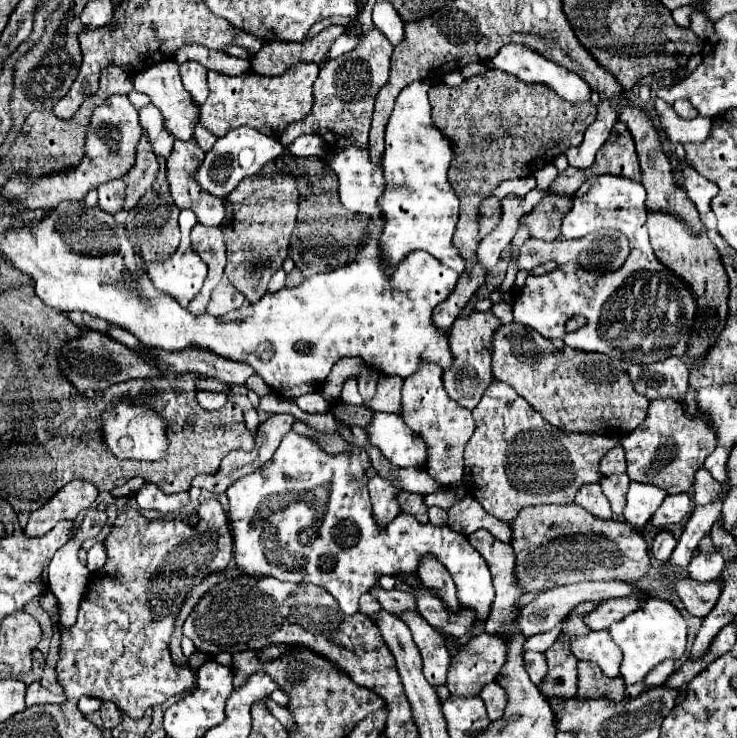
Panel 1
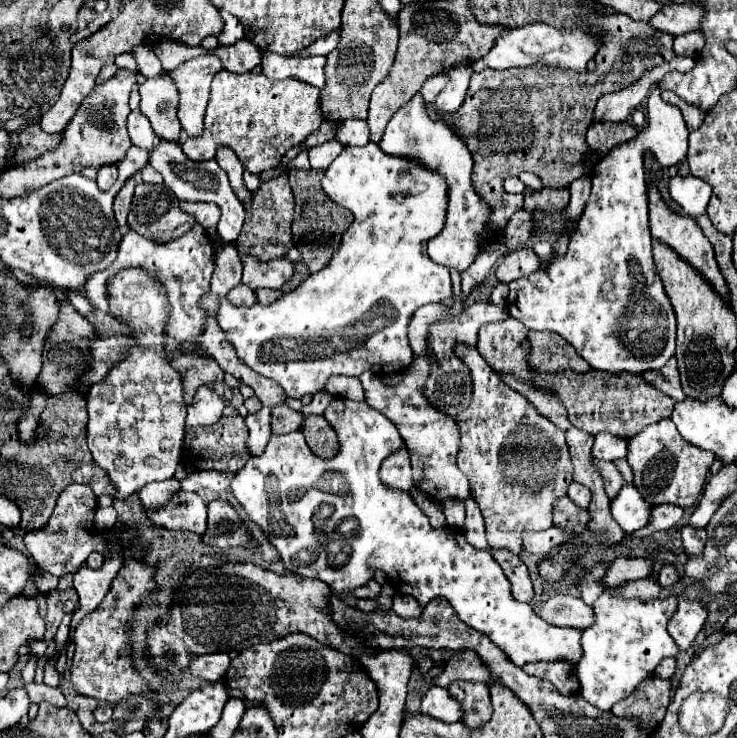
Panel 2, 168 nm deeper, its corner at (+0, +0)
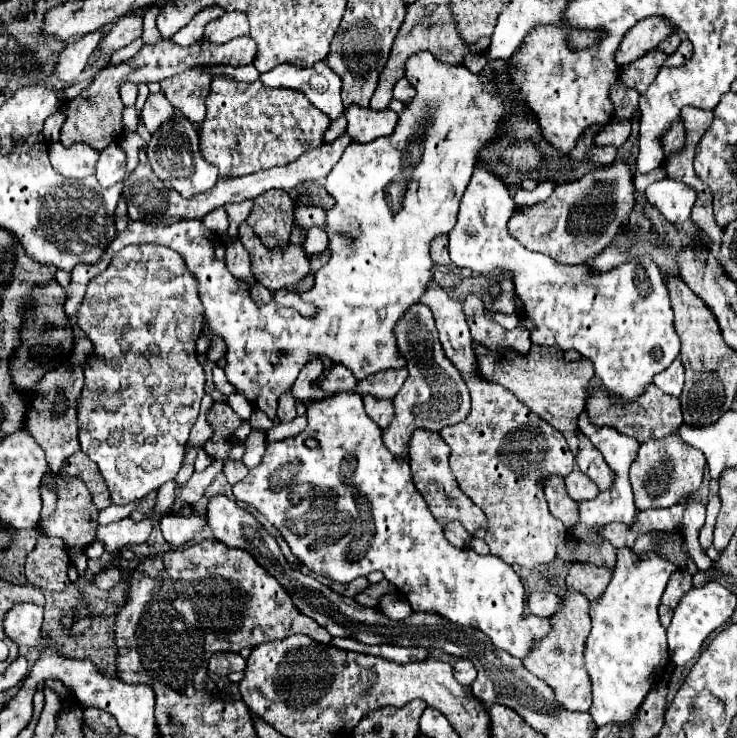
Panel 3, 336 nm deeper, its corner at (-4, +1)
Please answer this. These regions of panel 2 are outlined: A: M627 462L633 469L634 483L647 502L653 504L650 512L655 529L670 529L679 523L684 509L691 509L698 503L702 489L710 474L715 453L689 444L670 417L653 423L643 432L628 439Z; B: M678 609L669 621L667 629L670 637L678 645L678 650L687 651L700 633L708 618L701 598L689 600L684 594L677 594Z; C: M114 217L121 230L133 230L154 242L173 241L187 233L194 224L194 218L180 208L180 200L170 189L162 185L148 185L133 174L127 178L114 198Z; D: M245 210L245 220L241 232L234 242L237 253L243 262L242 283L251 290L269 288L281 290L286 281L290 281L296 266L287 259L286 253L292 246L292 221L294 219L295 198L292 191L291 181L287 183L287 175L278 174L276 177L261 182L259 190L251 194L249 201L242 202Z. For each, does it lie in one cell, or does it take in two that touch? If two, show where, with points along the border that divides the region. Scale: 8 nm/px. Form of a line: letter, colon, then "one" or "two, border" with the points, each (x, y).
A: two, border (654, 506), (660, 503), (671, 503), (678, 504), (684, 508)
B: one
C: two, border (139, 181), (133, 189), (127, 213), (128, 228)
D: two, border (284, 256), (261, 261), (255, 256), (248, 254), (242, 260)

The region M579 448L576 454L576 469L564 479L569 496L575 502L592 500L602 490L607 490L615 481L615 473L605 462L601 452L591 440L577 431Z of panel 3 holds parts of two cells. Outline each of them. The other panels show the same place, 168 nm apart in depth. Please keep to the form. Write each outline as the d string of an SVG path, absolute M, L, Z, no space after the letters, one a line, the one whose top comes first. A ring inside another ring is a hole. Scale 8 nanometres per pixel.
M577 431L579 448L576 454L576 467L593 480L599 490L607 490L615 481L615 473L605 462L601 452L592 444L591 440Z
M577 468L573 469L564 481L569 496L577 503L584 500L592 500L599 495L600 490L598 486L594 484L589 476Z

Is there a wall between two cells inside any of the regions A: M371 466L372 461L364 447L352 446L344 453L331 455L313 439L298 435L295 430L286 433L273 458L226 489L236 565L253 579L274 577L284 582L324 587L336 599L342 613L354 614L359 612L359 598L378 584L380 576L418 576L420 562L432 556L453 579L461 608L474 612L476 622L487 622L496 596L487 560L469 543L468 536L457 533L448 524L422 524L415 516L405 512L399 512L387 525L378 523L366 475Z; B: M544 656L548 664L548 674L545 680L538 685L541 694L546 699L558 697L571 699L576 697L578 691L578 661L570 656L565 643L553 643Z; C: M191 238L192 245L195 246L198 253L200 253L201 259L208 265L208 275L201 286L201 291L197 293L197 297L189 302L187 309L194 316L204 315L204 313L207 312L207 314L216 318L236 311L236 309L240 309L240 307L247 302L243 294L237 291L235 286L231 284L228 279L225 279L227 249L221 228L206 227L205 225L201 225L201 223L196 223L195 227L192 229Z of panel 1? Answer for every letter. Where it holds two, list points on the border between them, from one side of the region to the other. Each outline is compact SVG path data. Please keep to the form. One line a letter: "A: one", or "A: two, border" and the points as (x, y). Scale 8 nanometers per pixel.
A: one
B: one
C: two, border (224, 279), (211, 291), (211, 296), (206, 304), (206, 311)

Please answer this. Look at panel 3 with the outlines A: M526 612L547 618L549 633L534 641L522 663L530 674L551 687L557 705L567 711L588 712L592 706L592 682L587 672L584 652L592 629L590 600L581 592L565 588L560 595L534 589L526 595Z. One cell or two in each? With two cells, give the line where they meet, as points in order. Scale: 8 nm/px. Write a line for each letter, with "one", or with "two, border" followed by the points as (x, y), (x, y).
A: two, border (560, 595), (561, 607), (547, 618)

